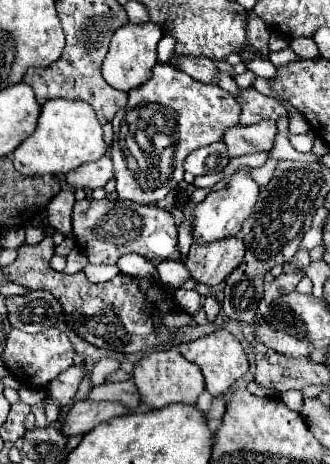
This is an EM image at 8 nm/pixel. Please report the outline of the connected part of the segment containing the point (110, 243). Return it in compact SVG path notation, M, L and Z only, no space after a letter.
M79 200L73 206L73 234L91 264L117 264L117 258L129 252L151 260L179 260L177 226L173 214L157 208L133 204L129 200Z

